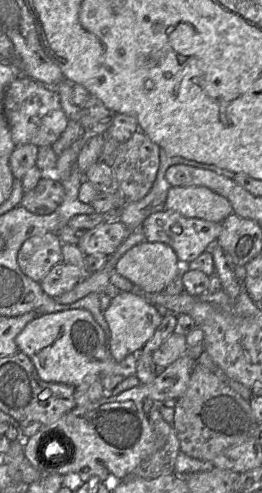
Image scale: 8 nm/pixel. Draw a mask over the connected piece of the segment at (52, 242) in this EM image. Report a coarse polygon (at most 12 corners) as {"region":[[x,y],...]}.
{"region":[[52,232],[25,240],[17,255],[21,271],[40,283],[62,262]]}

